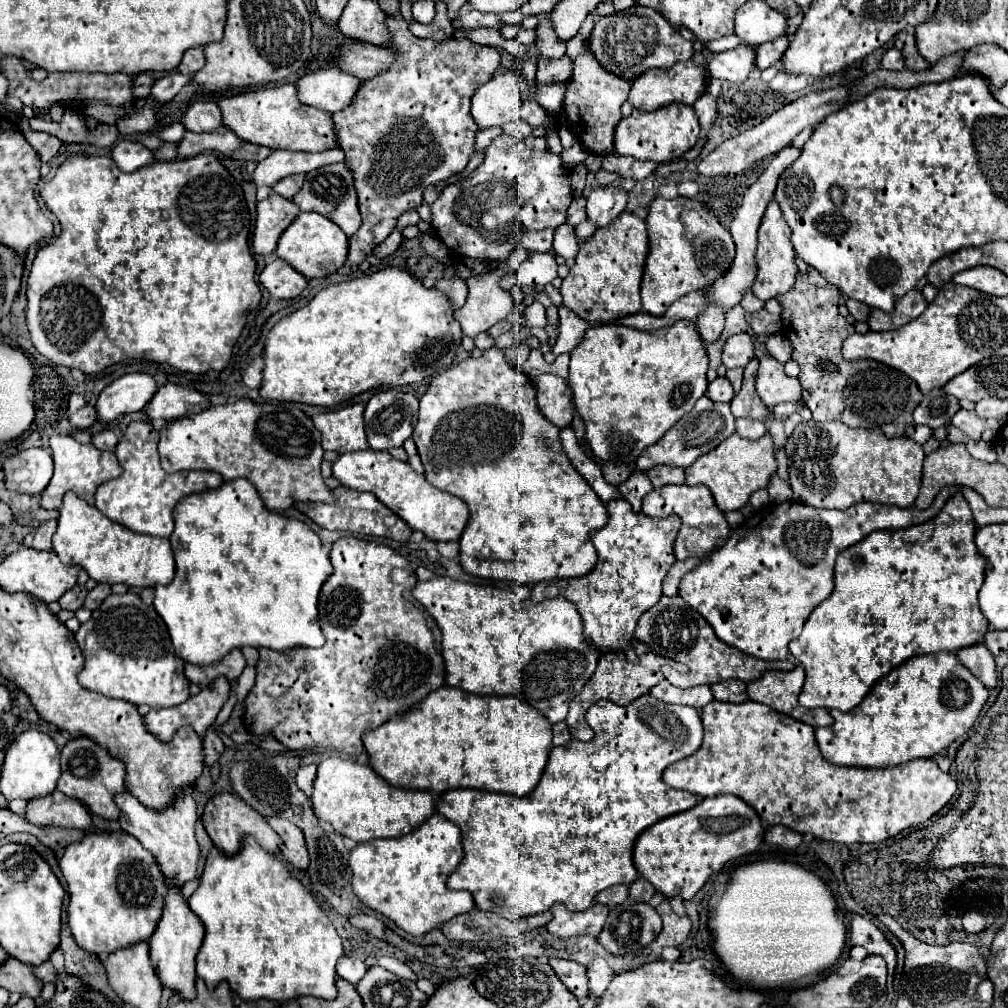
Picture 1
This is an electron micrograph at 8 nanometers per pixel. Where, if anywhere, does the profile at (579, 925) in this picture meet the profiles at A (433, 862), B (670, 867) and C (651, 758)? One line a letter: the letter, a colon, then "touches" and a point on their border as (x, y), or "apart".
A: apart
B: apart
C: touches (571, 909)

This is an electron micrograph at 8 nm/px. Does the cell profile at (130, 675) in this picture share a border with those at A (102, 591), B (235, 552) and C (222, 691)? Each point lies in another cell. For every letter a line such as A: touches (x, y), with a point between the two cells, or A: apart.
A: touches (101, 603)
B: touches (168, 634)
C: touches (171, 705)

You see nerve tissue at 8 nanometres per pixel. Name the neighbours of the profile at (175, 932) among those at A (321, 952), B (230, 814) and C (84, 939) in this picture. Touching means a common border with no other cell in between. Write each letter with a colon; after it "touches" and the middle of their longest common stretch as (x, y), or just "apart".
A: touches (203, 937)
B: apart
C: touches (162, 909)

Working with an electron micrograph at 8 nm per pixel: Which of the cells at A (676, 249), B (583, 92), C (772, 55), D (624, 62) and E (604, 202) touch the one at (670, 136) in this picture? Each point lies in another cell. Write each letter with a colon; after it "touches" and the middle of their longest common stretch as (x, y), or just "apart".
A: apart
B: touches (614, 134)
C: apart
D: apart
E: apart

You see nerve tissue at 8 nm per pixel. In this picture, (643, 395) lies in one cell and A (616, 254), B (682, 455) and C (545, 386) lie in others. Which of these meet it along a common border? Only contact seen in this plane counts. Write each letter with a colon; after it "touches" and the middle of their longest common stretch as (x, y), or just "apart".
A: touches (603, 322)
B: touches (670, 428)
C: touches (572, 395)

